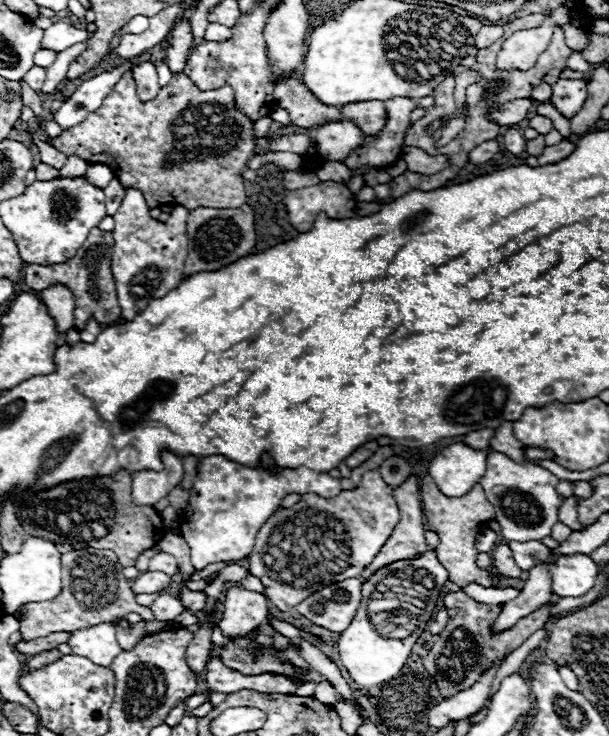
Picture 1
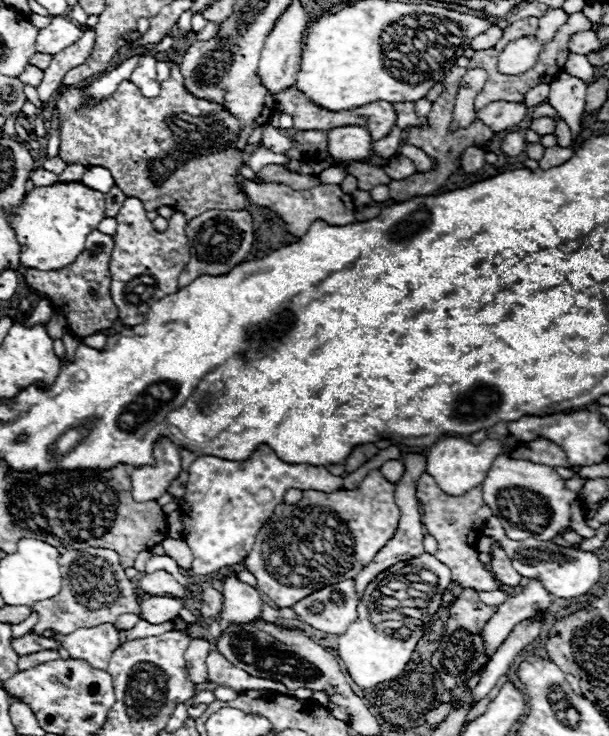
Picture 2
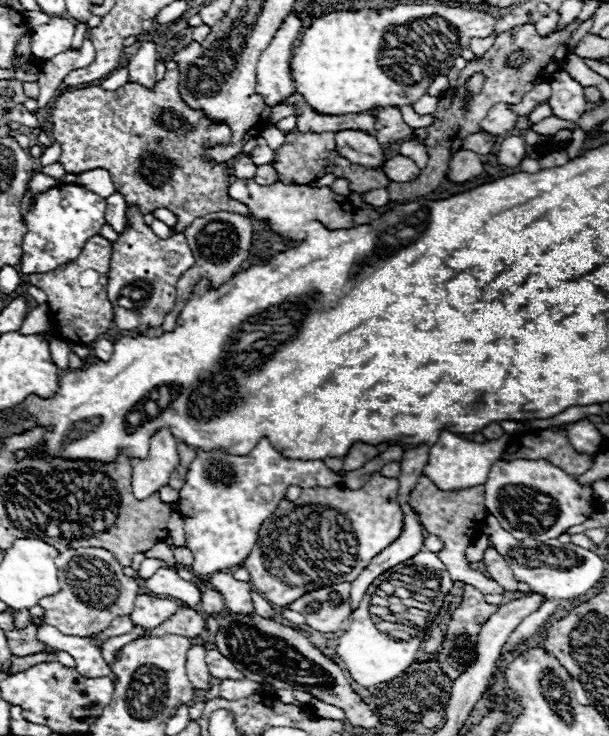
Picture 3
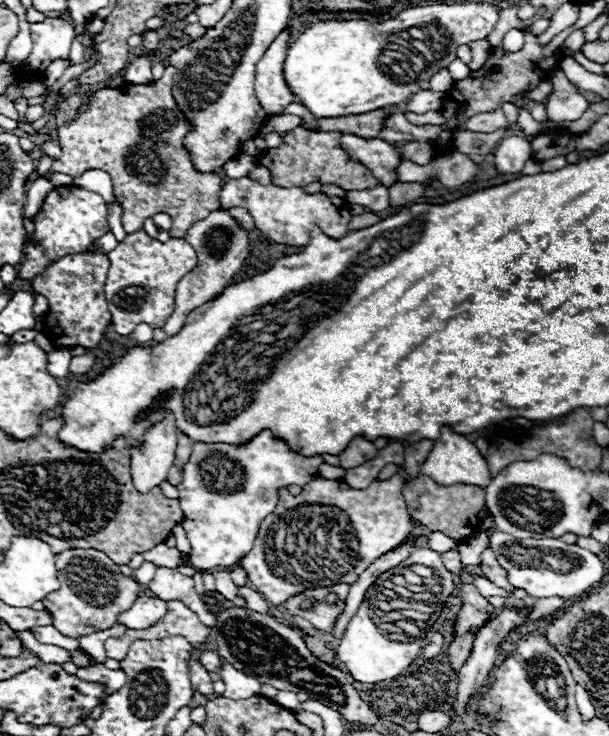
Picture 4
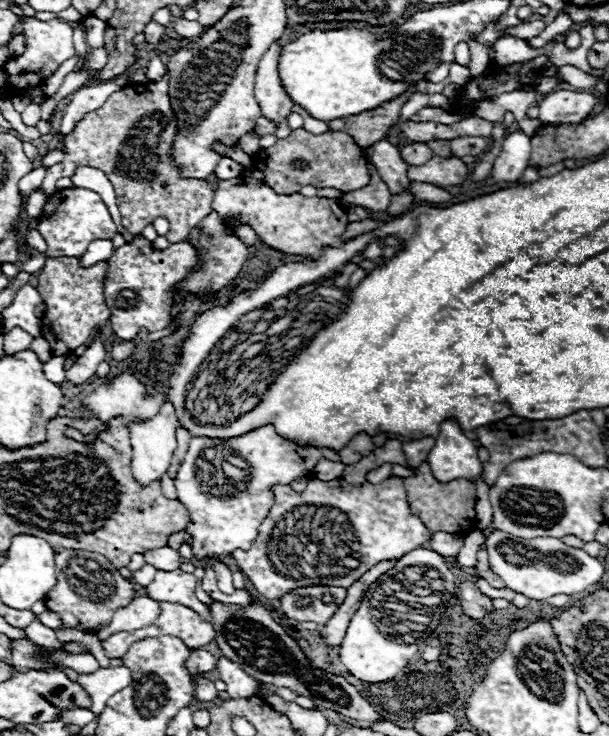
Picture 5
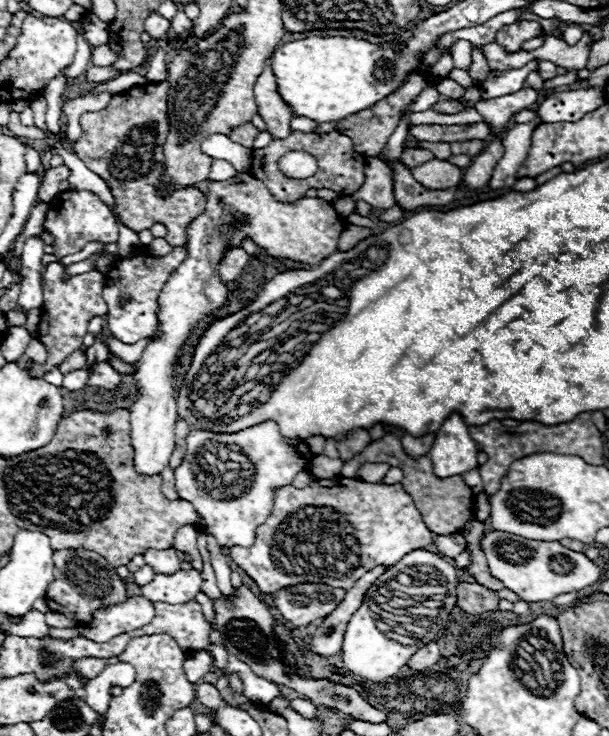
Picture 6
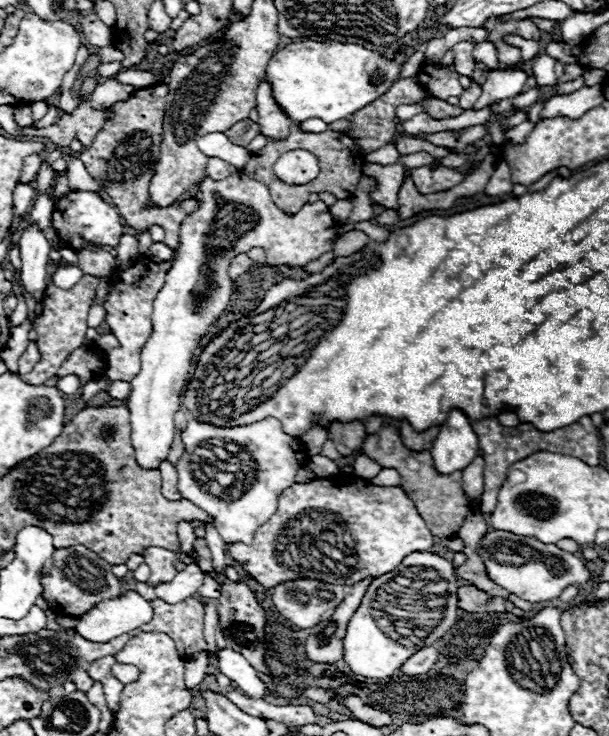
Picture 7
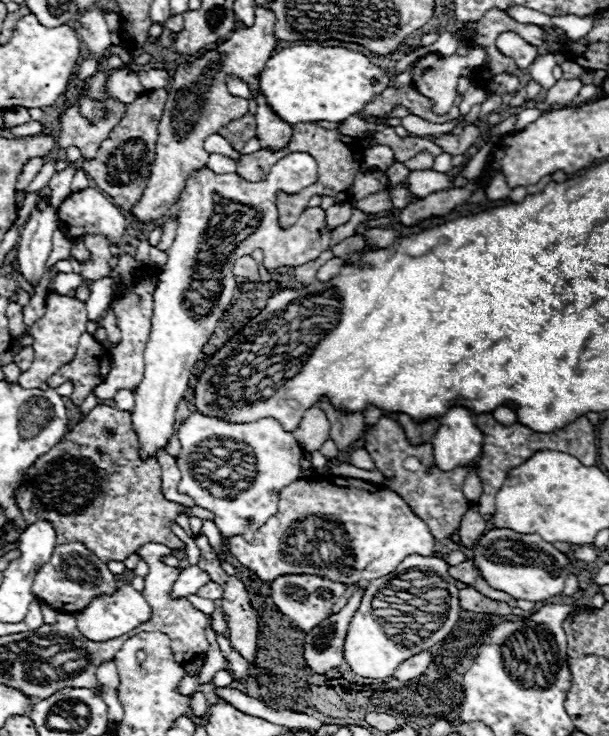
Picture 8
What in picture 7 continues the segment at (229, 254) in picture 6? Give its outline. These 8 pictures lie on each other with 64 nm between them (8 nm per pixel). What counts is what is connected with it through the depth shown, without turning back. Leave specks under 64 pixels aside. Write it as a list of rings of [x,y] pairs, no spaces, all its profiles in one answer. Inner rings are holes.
[[[238,254],[230,260],[230,266],[228,266],[228,276],[234,280],[238,278],[240,274],[244,274],[248,268],[252,266],[252,260],[246,256],[246,254]]]

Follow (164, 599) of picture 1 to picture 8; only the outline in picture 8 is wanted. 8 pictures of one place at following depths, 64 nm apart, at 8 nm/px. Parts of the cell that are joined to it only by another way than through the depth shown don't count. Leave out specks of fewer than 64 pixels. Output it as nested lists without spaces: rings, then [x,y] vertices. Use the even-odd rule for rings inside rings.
[[[122,586],[112,596],[102,596],[102,598],[92,600],[84,612],[76,614],[76,624],[78,624],[78,630],[82,632],[82,636],[88,640],[110,640],[110,638],[128,634],[136,626],[150,620],[150,616],[152,616],[152,610],[150,610],[148,602],[144,600],[144,596],[140,592],[136,592],[132,586]]]

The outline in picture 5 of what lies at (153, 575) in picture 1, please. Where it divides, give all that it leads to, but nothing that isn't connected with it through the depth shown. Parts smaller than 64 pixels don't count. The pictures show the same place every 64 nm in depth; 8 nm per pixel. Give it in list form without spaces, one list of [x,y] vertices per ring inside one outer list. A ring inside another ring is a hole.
[[[158,570],[152,584],[146,586],[146,594],[158,602],[180,602],[192,608],[194,612],[198,612],[202,620],[210,620],[206,618],[208,606],[196,598],[194,588],[196,588],[194,574],[186,574],[182,570],[174,570],[174,572]]]

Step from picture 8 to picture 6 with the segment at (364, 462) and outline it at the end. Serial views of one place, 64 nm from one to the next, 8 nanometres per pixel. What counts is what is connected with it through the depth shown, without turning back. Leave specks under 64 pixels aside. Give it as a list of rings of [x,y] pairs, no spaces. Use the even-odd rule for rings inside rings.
[[[364,464],[364,466],[360,468],[358,476],[360,476],[360,480],[364,480],[364,482],[376,484],[376,482],[380,482],[380,480],[384,478],[384,474],[386,474],[388,470],[390,470],[388,464]]]

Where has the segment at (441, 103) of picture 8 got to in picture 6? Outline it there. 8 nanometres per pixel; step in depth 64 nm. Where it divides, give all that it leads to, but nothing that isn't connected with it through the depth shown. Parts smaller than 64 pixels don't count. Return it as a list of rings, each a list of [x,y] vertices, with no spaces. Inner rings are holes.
[[[486,44],[484,48],[484,56],[490,64],[492,70],[510,70],[510,68],[520,68],[524,66],[526,62],[534,60],[534,54],[532,52],[526,52],[526,50],[518,50],[518,52],[508,52],[502,44]],[[428,76],[428,82],[434,82],[434,84],[438,86],[438,92],[440,92],[442,96],[446,96],[446,98],[460,100],[460,98],[464,96],[464,92],[466,92],[466,88],[462,88],[460,84],[456,84],[454,80],[448,80],[448,78],[444,78],[444,80],[434,80],[432,76]]]

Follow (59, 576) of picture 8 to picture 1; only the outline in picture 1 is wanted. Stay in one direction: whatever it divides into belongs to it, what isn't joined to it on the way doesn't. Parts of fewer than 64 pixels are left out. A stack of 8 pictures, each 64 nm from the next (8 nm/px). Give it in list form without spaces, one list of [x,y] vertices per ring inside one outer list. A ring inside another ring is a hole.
[[[72,550],[62,554],[62,572],[64,572],[64,588],[56,600],[46,604],[24,604],[24,618],[20,622],[20,634],[24,642],[34,638],[48,636],[52,632],[74,632],[80,628],[90,628],[102,622],[112,622],[116,616],[124,616],[128,612],[138,612],[142,620],[154,622],[154,614],[144,606],[136,604],[130,580],[124,578],[122,566],[118,564],[118,556],[112,550]]]

